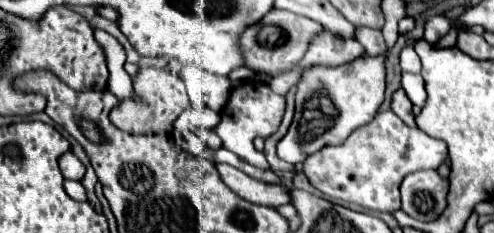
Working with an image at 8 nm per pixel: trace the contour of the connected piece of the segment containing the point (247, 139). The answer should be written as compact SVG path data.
M258 80L244 82L240 86L232 88L228 104L220 112L220 124L216 126L214 132L222 138L224 148L238 154L242 160L246 160L250 164L256 164L258 168L268 168L266 158L262 156L262 152L258 152L254 148L252 140L256 136L268 138L272 132L276 132L276 128L280 126L280 120L284 116L284 108L286 108L286 98L272 92L272 88L266 82L258 82Z

